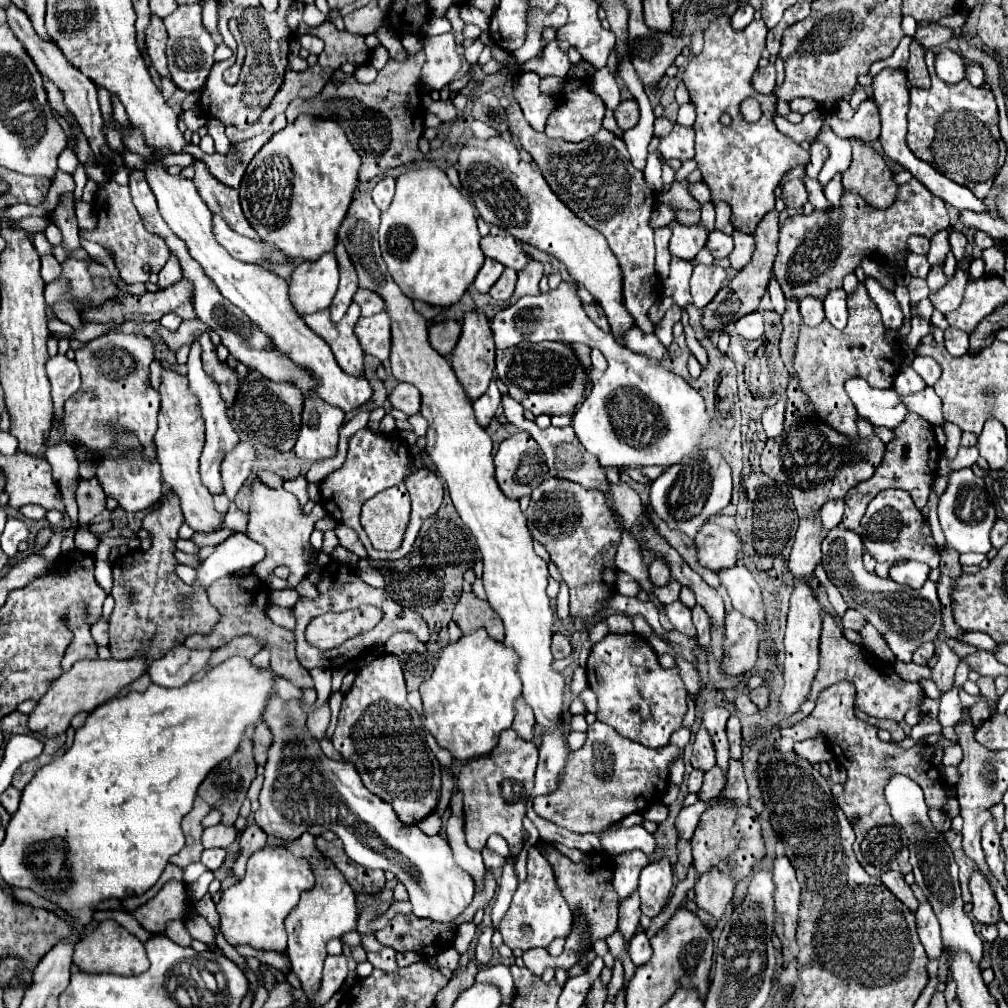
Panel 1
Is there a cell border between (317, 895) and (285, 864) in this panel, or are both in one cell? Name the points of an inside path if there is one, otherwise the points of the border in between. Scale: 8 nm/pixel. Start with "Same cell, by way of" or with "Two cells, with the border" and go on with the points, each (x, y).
Two cells, with the border (268, 844), (284, 847), (296, 858), (308, 860), (315, 876), (314, 886), (300, 896), (299, 903), (296, 904), (296, 907), (285, 919), (287, 951)

